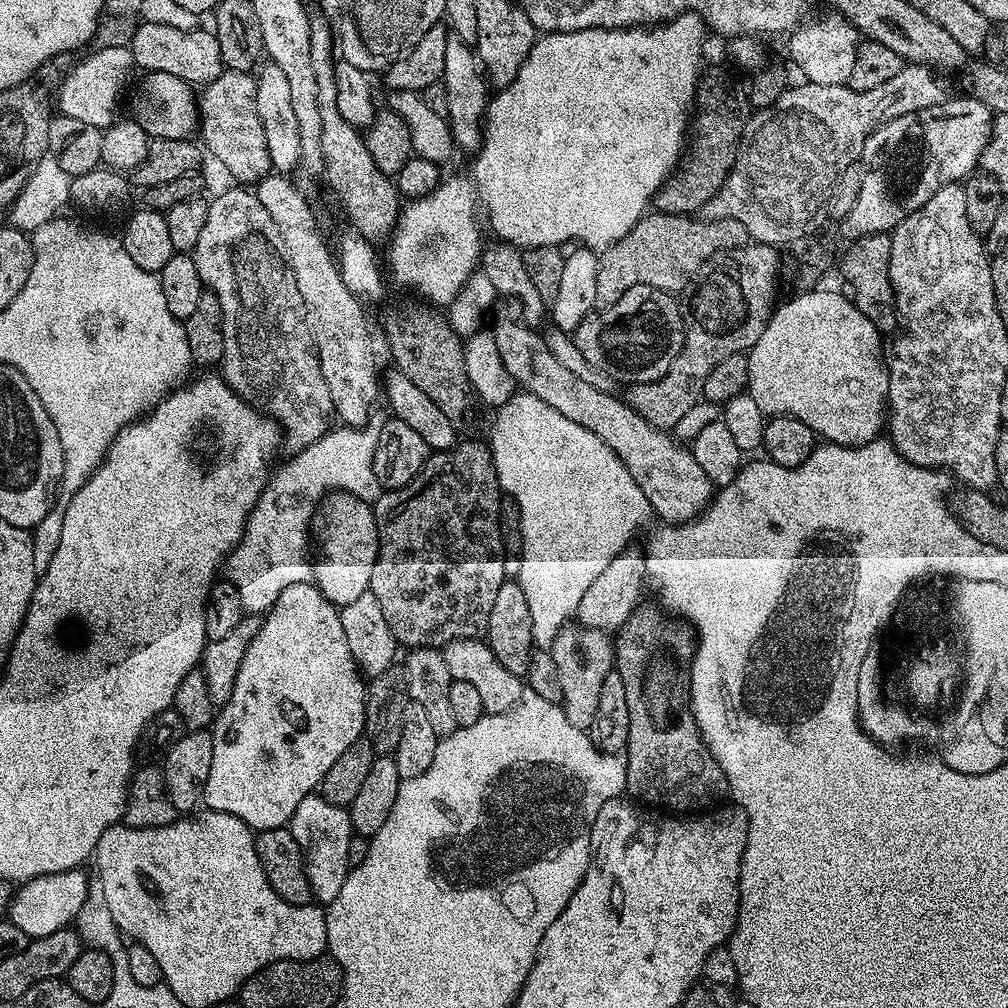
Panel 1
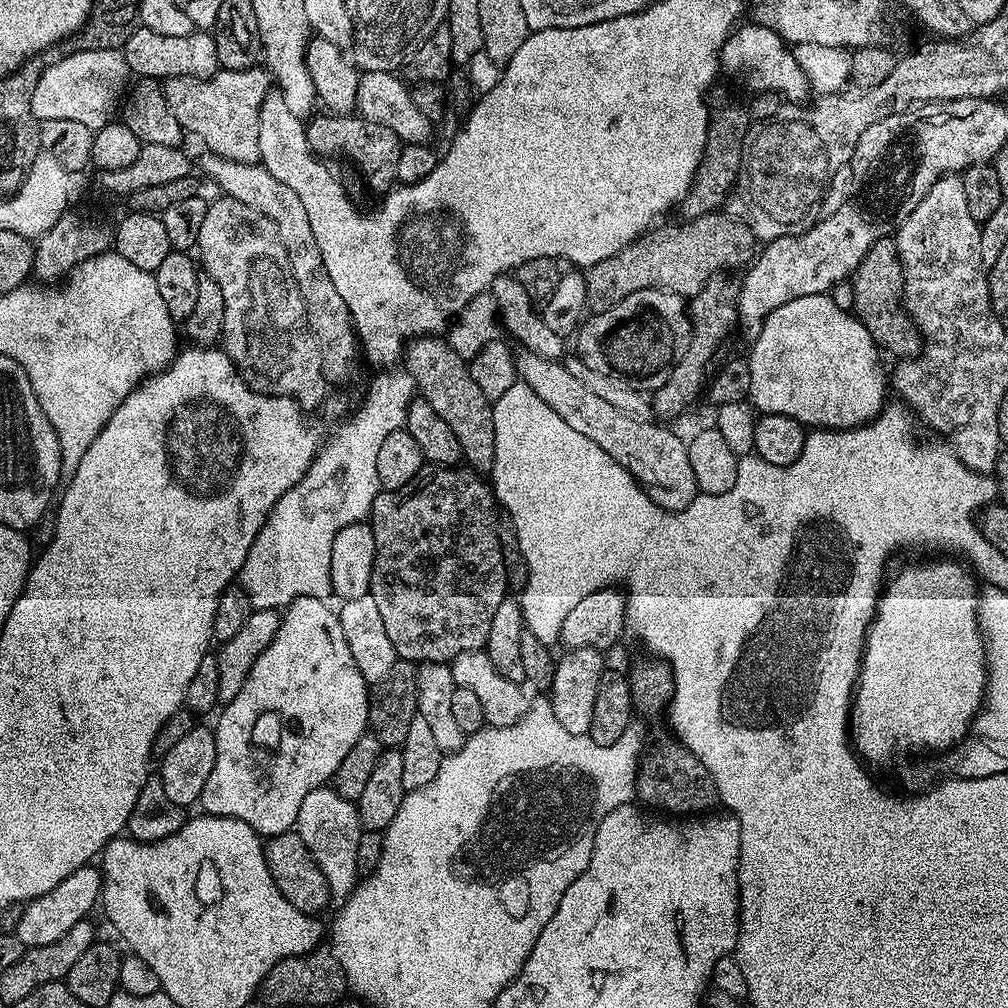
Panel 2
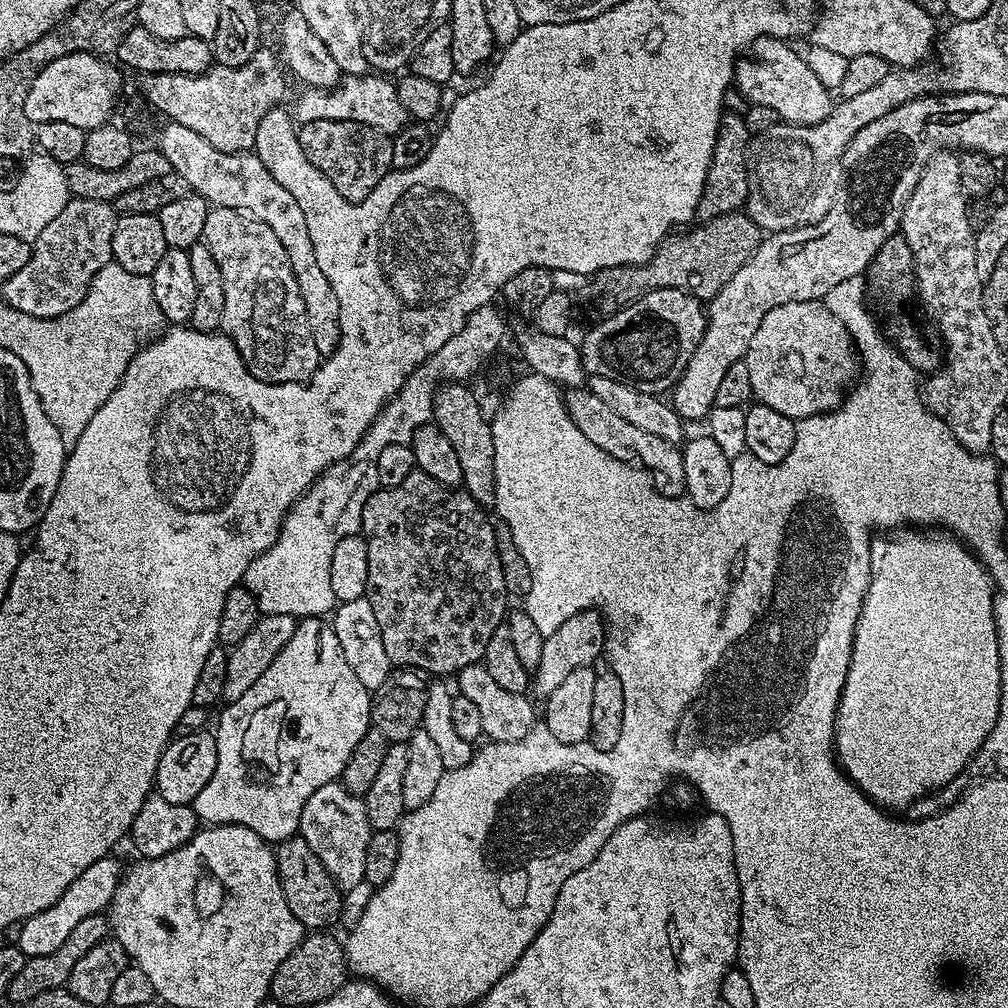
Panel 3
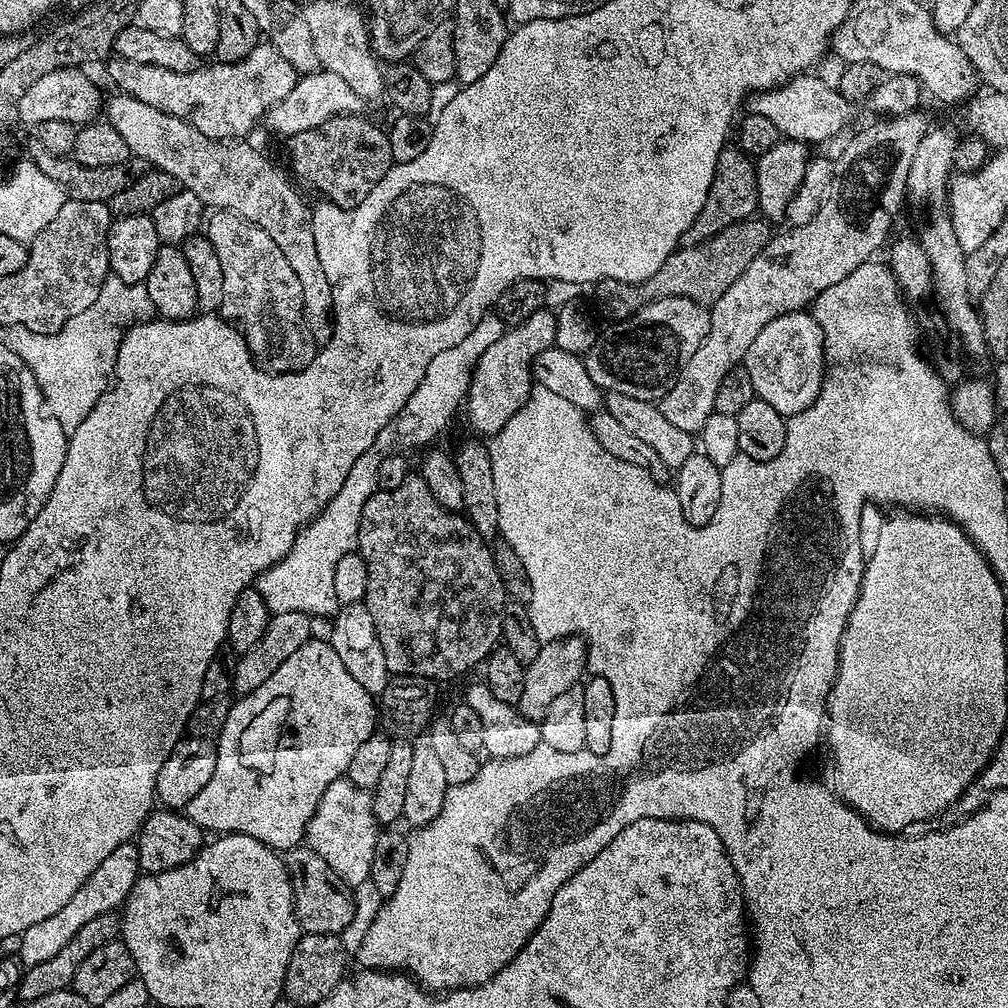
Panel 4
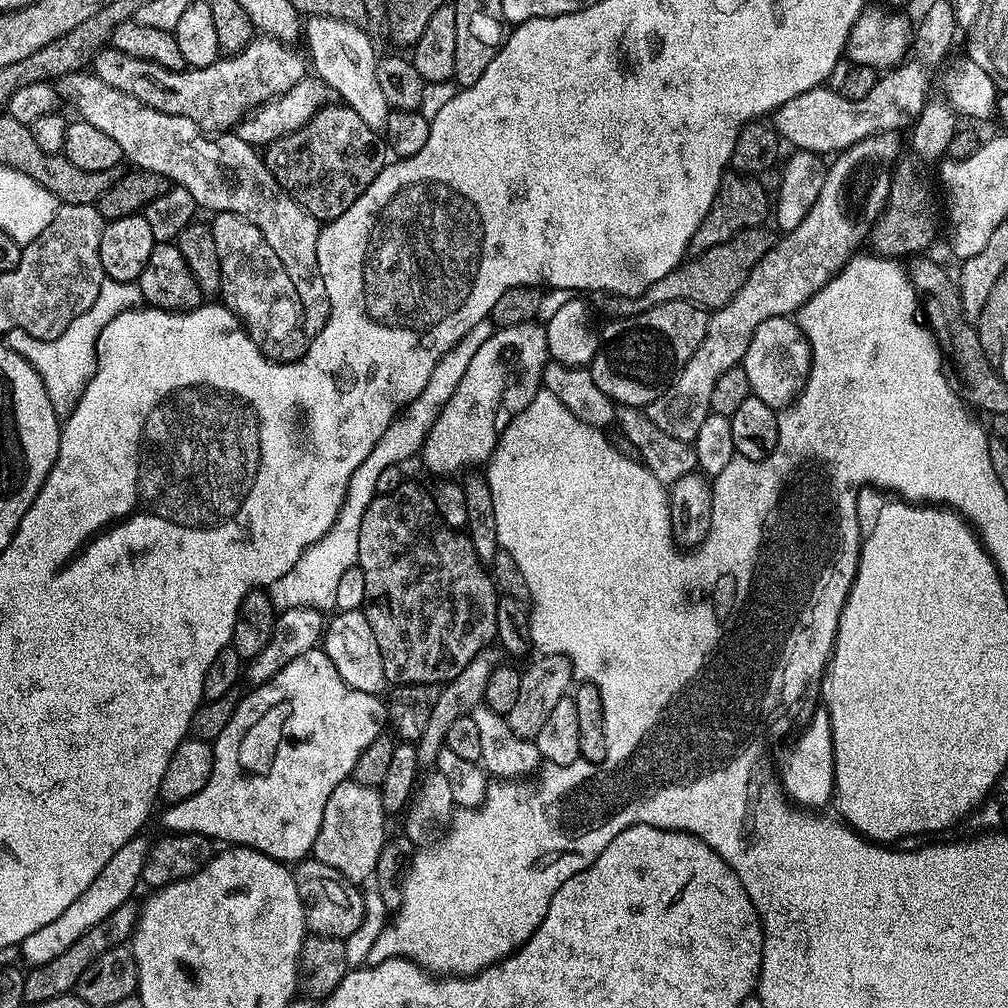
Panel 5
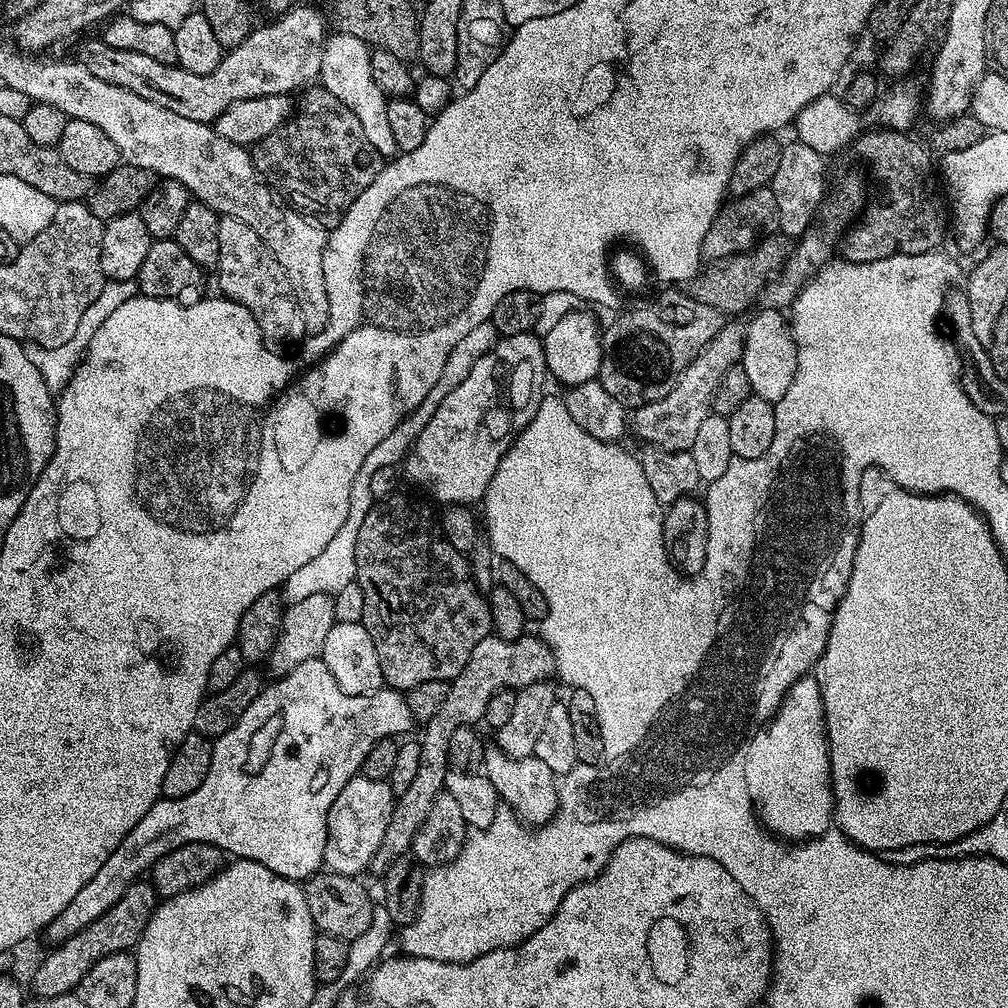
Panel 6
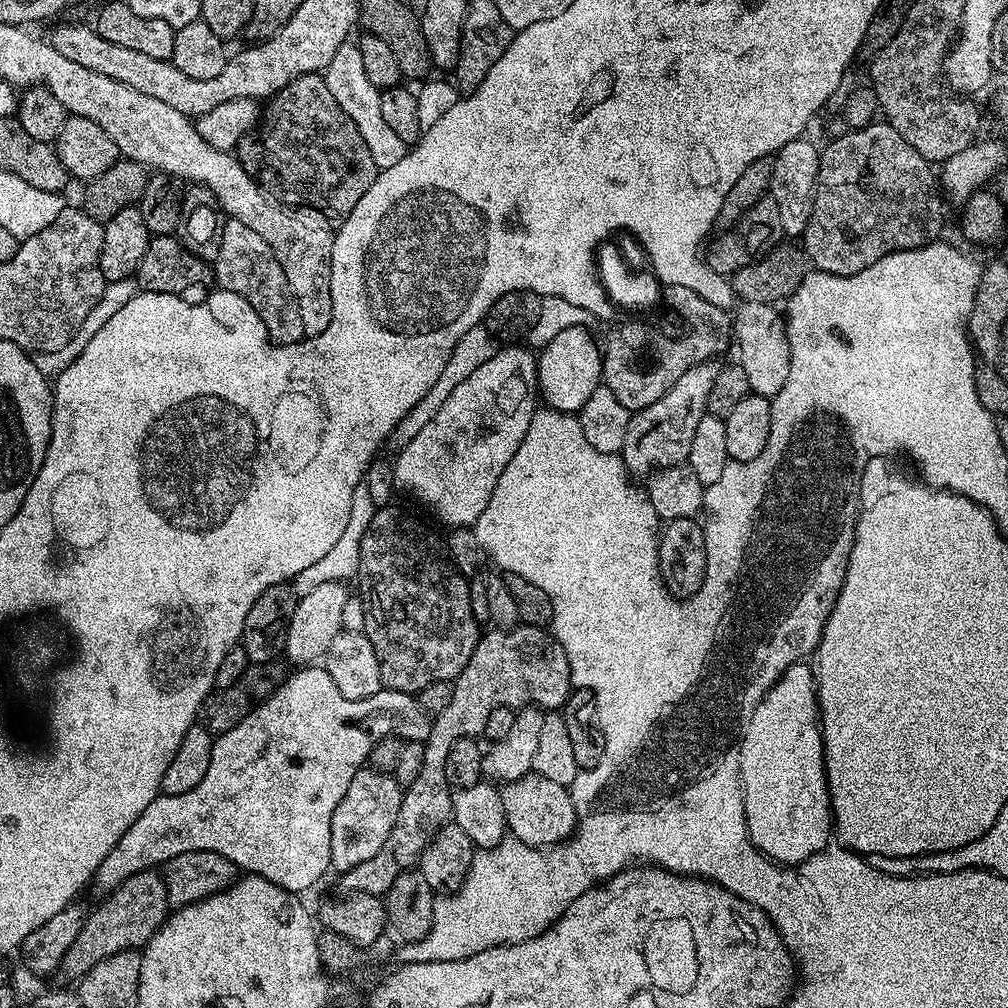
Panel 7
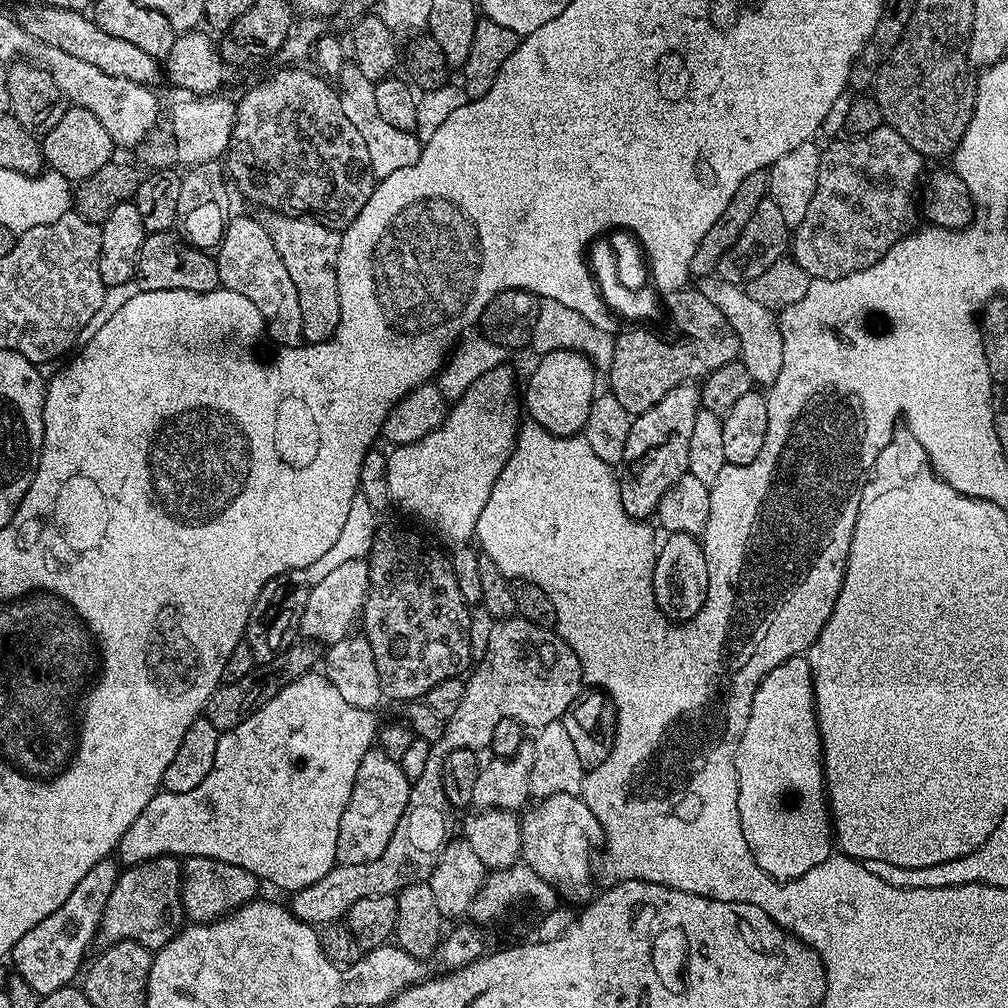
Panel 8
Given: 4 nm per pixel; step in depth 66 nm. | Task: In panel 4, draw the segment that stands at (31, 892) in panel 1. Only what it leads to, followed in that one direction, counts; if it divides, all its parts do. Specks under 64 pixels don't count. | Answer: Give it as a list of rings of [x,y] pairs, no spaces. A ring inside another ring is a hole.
[[[121,850],[109,854],[106,862],[102,862],[102,866],[98,866],[98,870],[90,874],[88,883],[81,886],[80,890],[74,894],[74,898],[70,898],[70,902],[66,902],[66,906],[58,910],[58,914],[50,914],[42,918],[42,922],[34,922],[34,926],[30,926],[19,936],[19,963],[24,968],[29,968],[38,966],[38,962],[47,962],[48,959],[54,958],[54,954],[64,949],[66,942],[70,942],[70,938],[74,938],[74,934],[78,934],[78,930],[82,930],[86,922],[92,921],[98,914],[119,909],[137,879],[138,861],[135,851]]]

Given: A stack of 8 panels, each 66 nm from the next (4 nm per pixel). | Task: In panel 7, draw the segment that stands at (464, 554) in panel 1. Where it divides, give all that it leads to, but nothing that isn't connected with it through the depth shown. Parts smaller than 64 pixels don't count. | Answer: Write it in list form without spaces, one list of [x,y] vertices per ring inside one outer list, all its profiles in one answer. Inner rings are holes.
[[[380,506],[372,513],[372,521],[360,543],[360,571],[358,573],[360,589],[358,589],[358,592],[363,599],[364,609],[366,610],[363,633],[370,638],[370,646],[374,646],[374,654],[378,654],[378,674],[382,674],[383,687],[398,690],[399,692],[418,694],[426,686],[430,686],[434,682],[442,682],[443,680],[451,682],[455,680],[456,675],[466,666],[466,662],[470,662],[470,654],[474,654],[474,646],[478,646],[482,635],[482,625],[475,620],[474,613],[470,608],[469,577],[462,575],[454,567],[441,537],[439,540],[422,521],[415,520],[412,516],[407,516],[402,509],[396,507]]]

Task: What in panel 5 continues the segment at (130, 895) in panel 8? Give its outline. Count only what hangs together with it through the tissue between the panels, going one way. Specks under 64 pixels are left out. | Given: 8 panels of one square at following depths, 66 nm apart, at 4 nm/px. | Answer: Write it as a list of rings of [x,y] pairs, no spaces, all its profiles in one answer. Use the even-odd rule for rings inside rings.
[[[122,902],[117,908],[113,908],[112,913],[105,916],[102,922],[98,922],[93,928],[86,930],[86,934],[82,934],[82,938],[78,938],[78,942],[74,942],[74,946],[70,946],[62,954],[58,954],[58,958],[53,958],[50,962],[37,968],[29,967],[24,972],[25,1001],[31,1005],[34,1002],[46,1002],[46,998],[69,995],[75,989],[78,978],[82,978],[82,970],[86,970],[86,966],[90,966],[90,962],[94,962],[94,958],[106,954],[106,950],[121,947],[131,937],[136,928],[137,919],[137,905],[132,905],[132,902]]]

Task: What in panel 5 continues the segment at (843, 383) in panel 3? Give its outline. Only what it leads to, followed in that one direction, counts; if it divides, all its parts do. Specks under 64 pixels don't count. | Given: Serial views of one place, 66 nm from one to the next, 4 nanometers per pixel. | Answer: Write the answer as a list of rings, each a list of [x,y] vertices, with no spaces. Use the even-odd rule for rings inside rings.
[[[786,316],[770,318],[754,332],[742,367],[746,370],[746,378],[750,378],[752,395],[766,402],[766,406],[783,410],[795,401],[808,381],[808,371],[812,368],[812,347],[795,319]]]

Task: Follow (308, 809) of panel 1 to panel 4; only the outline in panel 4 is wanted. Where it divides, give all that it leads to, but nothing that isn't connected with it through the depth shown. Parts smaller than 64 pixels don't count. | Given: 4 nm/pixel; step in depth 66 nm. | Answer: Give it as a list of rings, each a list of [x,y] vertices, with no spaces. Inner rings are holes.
[[[341,778],[326,786],[326,794],[322,794],[322,802],[318,802],[318,810],[314,810],[314,818],[310,818],[308,823],[306,843],[314,850],[314,854],[319,854],[330,865],[330,870],[334,870],[334,874],[338,874],[342,882],[346,882],[349,886],[367,885],[370,866],[374,862],[374,842],[378,842],[380,831],[381,825],[377,824],[374,818],[371,791],[354,786],[354,782],[350,782],[347,778]]]

